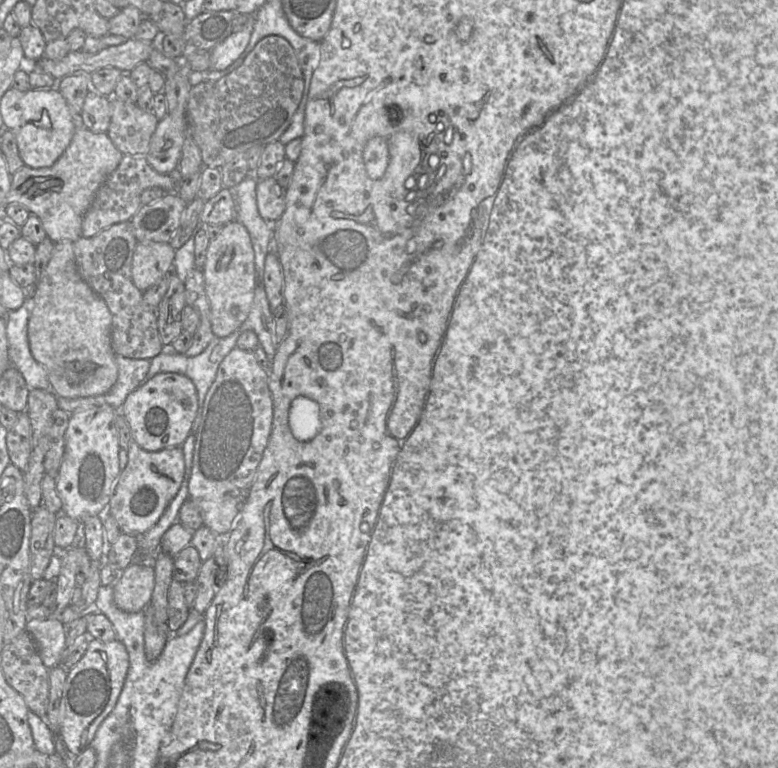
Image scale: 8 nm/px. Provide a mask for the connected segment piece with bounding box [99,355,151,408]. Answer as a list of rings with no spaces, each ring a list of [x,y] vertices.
[[[116,355],[118,378],[99,404],[121,408],[127,396],[138,388],[147,376],[151,360],[132,359]]]

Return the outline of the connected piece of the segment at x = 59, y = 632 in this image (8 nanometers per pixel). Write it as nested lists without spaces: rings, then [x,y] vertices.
[[[56,617],[30,619],[25,630],[35,641],[43,664],[48,669],[57,666],[66,639],[63,624]]]

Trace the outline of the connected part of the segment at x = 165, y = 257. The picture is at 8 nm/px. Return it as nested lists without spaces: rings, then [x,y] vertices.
[[[139,242],[132,260],[132,280],[144,291],[153,286],[173,269],[176,250],[168,242]]]

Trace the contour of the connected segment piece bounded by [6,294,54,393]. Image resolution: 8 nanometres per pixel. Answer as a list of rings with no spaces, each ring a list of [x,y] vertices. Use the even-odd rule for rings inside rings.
[[[27,294],[23,305],[10,311],[6,318],[11,367],[22,373],[29,389],[39,388],[54,393],[46,369],[34,358],[30,349],[28,322],[33,307],[33,298]]]

